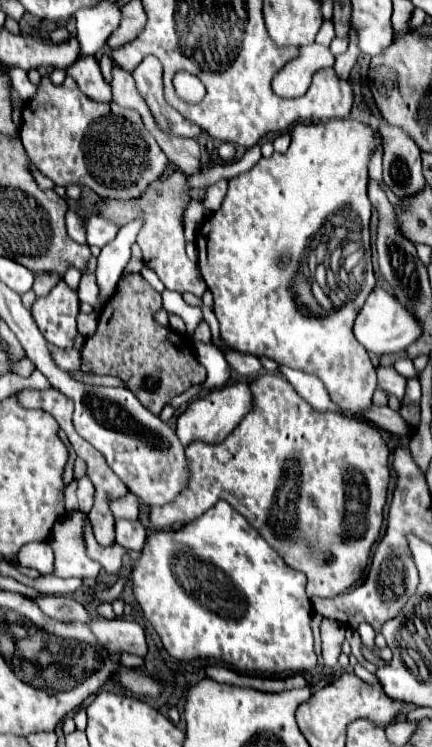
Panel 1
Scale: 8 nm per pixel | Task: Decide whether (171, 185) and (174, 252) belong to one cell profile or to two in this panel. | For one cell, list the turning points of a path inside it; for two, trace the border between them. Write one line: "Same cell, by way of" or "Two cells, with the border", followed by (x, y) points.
Same cell, by way of (169, 219)

